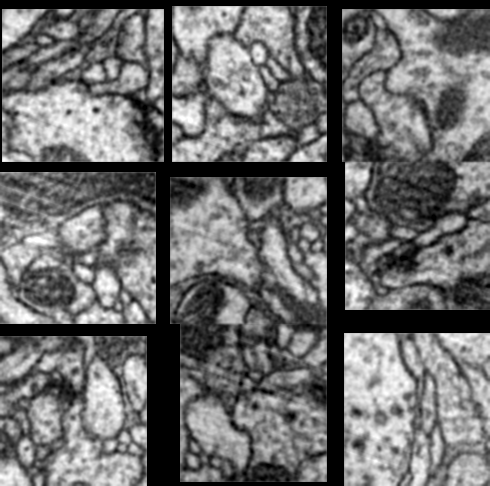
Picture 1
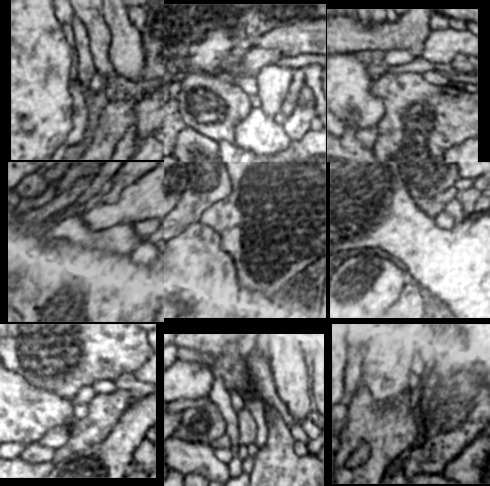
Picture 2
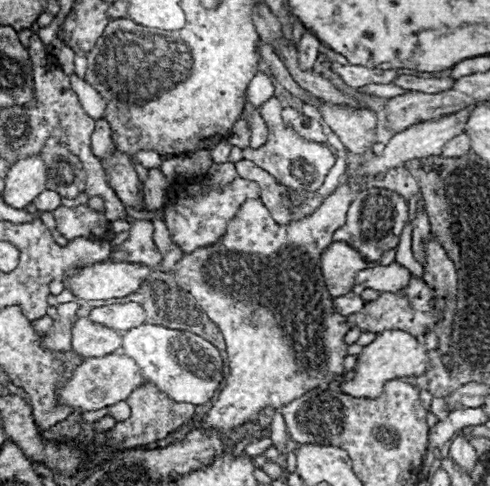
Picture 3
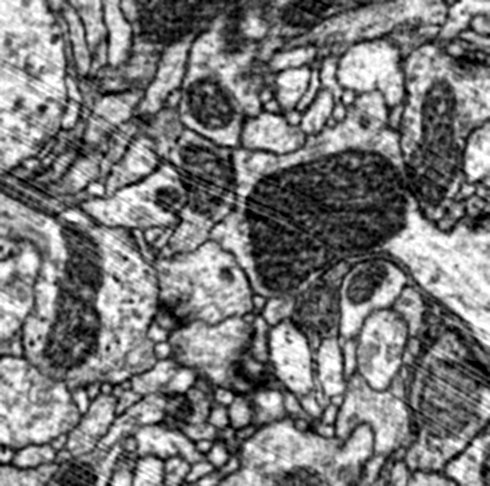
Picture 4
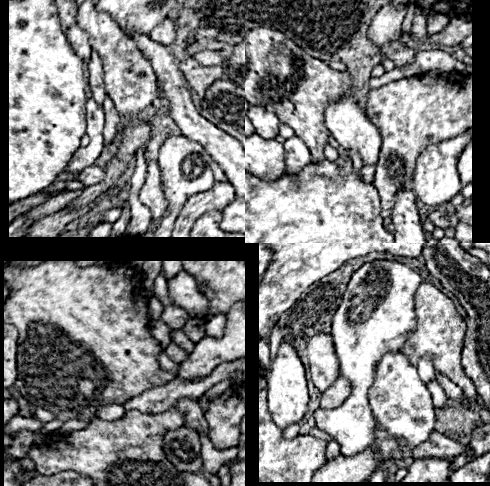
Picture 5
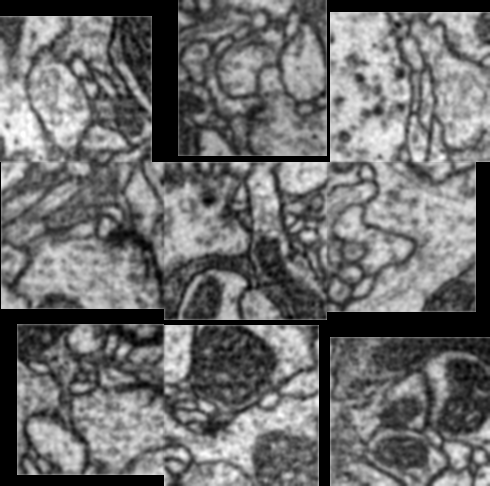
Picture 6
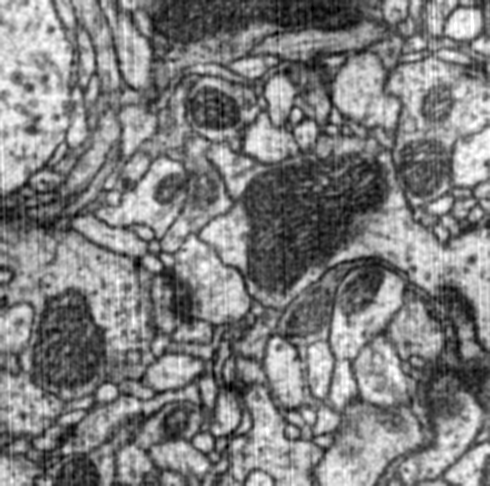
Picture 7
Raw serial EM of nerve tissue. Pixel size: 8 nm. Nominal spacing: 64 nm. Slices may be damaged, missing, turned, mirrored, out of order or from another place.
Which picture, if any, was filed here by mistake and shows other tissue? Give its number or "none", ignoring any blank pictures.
none

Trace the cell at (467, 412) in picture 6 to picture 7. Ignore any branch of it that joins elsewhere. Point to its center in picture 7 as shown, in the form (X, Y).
(313, 100)

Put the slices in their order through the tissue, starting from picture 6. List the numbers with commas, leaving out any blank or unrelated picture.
6, 5, 1, 3, 7, 2, 4

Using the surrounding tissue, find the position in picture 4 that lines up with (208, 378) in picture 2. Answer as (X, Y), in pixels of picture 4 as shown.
(195, 370)

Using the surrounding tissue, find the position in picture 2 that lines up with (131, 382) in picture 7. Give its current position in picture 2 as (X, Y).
(132, 375)

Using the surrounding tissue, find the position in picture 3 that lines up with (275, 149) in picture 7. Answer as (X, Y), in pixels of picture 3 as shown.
(339, 273)

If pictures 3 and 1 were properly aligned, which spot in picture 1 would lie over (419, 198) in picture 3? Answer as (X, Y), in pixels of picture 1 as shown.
(28, 241)

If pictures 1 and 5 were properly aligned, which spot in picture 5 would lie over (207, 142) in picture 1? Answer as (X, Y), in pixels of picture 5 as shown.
(365, 456)

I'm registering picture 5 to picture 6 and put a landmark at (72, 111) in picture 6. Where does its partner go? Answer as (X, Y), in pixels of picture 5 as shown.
(417, 423)

